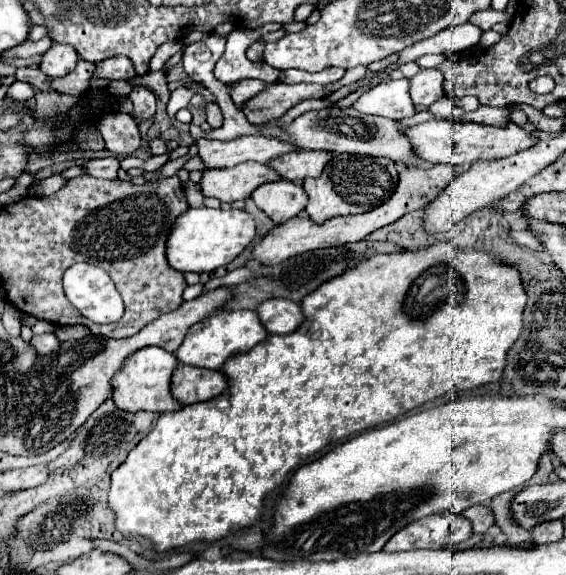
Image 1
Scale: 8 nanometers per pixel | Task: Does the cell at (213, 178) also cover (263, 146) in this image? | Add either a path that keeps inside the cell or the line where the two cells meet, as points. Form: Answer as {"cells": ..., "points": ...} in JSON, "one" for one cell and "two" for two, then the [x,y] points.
{"cells":"two","points":[[207,168],[230,168],[235,167],[237,164],[240,163],[247,163],[248,161],[255,161],[258,163],[268,164]]}

